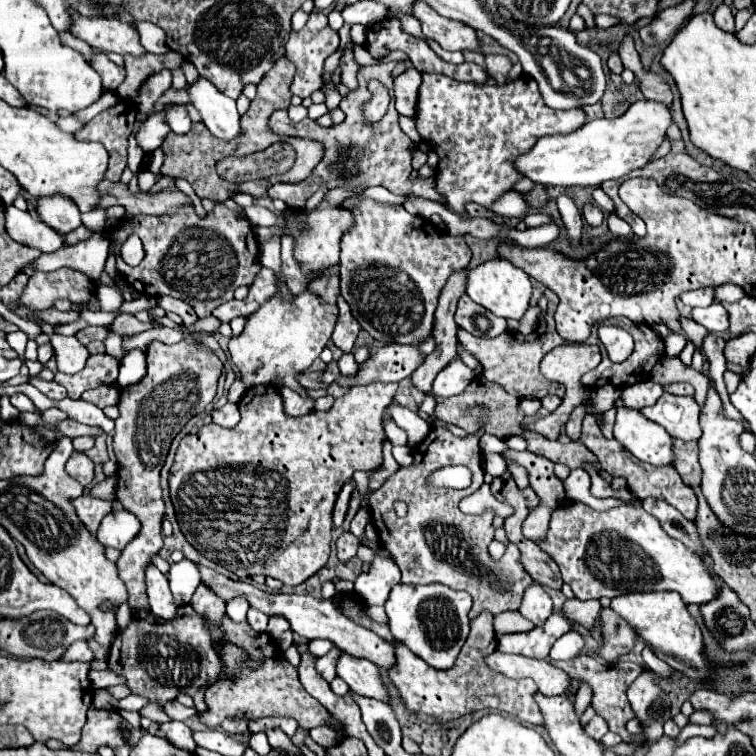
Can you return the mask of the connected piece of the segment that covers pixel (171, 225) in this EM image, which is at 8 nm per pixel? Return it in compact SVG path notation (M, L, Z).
M215 204L215 210L207 218L197 218L193 206L185 206L173 216L137 216L133 222L133 232L141 238L145 248L145 258L137 268L127 266L117 254L117 268L127 284L145 296L173 296L187 302L199 318L205 318L215 310L215 306L233 298L233 290L239 286L251 286L255 274L261 270L259 262L259 242L249 228L249 224L239 218L243 210L229 210L223 204Z

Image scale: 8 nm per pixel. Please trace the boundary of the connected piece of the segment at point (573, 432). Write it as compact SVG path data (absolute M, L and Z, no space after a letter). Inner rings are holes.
M577 406L577 408L571 412L571 416L569 416L567 424L565 424L565 432L567 432L567 436L569 436L571 440L577 440L577 438L581 436L583 416L585 416L585 406Z

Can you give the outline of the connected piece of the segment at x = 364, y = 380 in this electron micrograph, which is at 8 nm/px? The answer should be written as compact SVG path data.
M389 344L371 354L371 362L359 366L357 376L339 376L337 384L351 388L355 384L369 384L375 380L401 382L403 378L409 378L423 360L425 354L417 348L417 344Z

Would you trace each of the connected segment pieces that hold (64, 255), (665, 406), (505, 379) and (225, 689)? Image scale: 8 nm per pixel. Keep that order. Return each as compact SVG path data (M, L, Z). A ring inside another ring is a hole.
M97 232L89 240L83 240L75 246L63 246L55 254L43 254L29 266L35 266L41 272L71 268L85 274L91 282L99 284L99 276L107 262L107 252L109 252L109 240L102 232Z
M663 394L655 406L641 410L641 414L661 424L673 438L685 442L695 442L701 438L699 404L693 396Z
M545 290L545 294L541 296L539 302L543 302L543 306L545 306L545 320L529 336L523 336L521 332L505 332L505 334L501 334L497 338L477 338L477 336L473 336L473 334L469 334L465 330L459 330L457 338L463 344L463 348L469 350L481 362L481 366L485 370L483 376L487 380L491 380L491 382L501 384L507 394L517 396L517 398L533 396L533 398L539 398L539 400L549 396L549 394L555 394L555 396L563 398L565 396L565 386L559 384L559 382L551 382L543 374L539 374L541 358L547 352L551 352L553 348L567 343L559 336L559 332L555 330L555 320L553 320L553 314L555 314L555 308L559 304L559 298L557 298L555 292Z
M283 658L265 660L255 670L245 668L235 682L231 682L231 680L215 682L213 686L207 688L205 702L207 702L209 710L199 714L199 718L209 728L219 726L225 718L257 720L257 718L265 718L265 716L287 716L287 718L297 720L297 724L307 732L315 726L323 726L329 722L329 714L323 710L323 706L319 706L319 702L315 702L315 698L311 698L311 694L307 694L307 690L299 682L297 668L291 666Z

